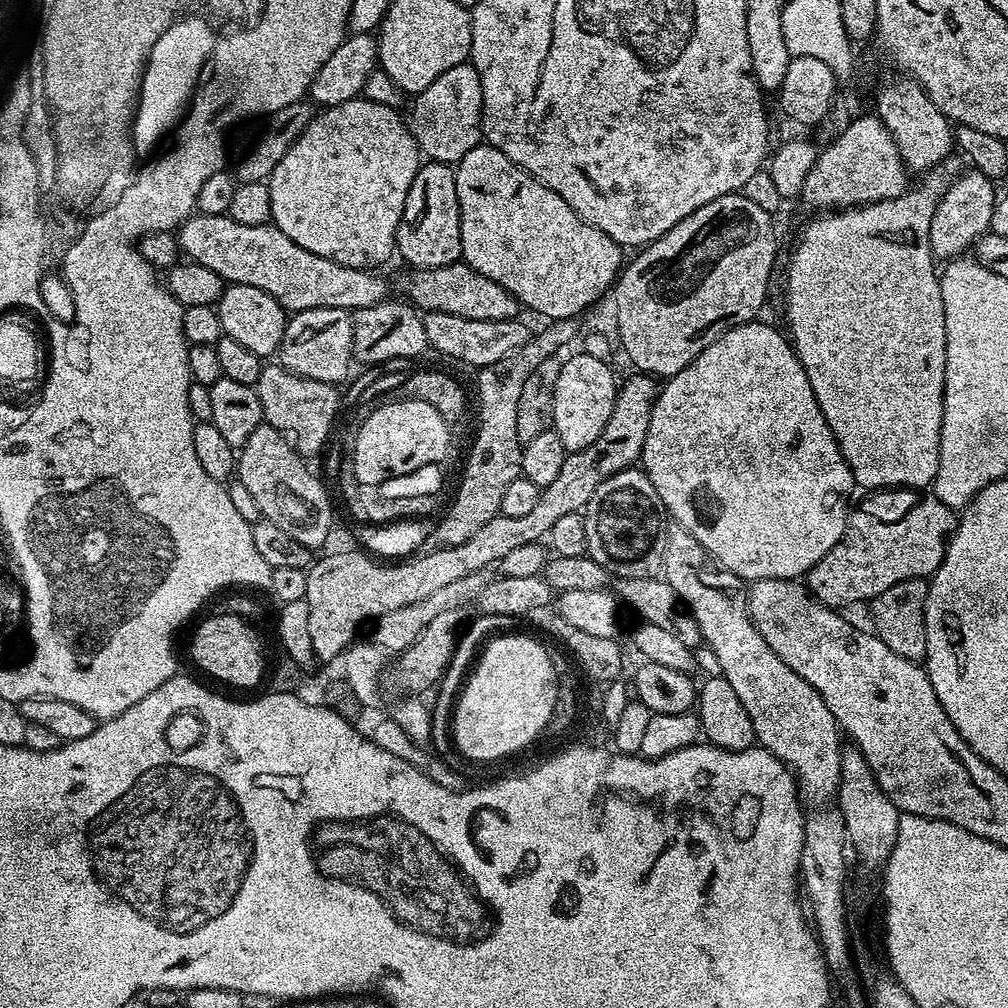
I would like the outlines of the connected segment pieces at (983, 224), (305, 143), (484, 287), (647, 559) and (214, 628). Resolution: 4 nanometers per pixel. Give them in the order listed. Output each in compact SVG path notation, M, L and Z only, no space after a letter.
M975 170L961 175L948 185L936 204L936 213L930 222L930 250L937 261L947 262L963 257L981 236L991 229L994 206L998 199L997 185Z
M363 98L342 102L338 106L325 108L319 114L313 115L304 133L296 139L294 146L290 146L290 150L286 150L286 154L282 154L282 162L278 162L278 166L274 166L272 175L266 181L270 190L272 223L276 228L282 230L282 234L286 234L286 238L298 242L298 246L302 246L302 250L310 250L310 254L322 254L322 258L330 258L342 266L376 270L381 267L379 264L386 263L391 256L394 256L396 231L398 222L402 218L402 210L406 206L406 194L410 194L410 182L414 182L414 174L418 174L422 163L422 153L412 136L412 129L406 123L405 117L403 120L400 115L401 113L395 108L378 106L378 102L370 102Z
M463 262L437 268L408 268L396 284L400 287L399 295L421 313L441 312L458 314L458 318L474 318L477 322L502 322L515 320L522 312L522 305L506 286L498 286L498 282L486 278L486 274L478 274L478 270Z
M633 466L606 478L606 482L594 490L594 498L590 498L582 515L586 526L587 556L594 558L594 562L598 562L598 566L602 566L613 577L655 576L663 569L670 517L664 510L662 498L658 498L658 490L654 490L650 478L639 467Z
M208 616L192 636L192 660L208 676L233 684L236 688L250 688L264 676L264 652L253 625L236 616Z

